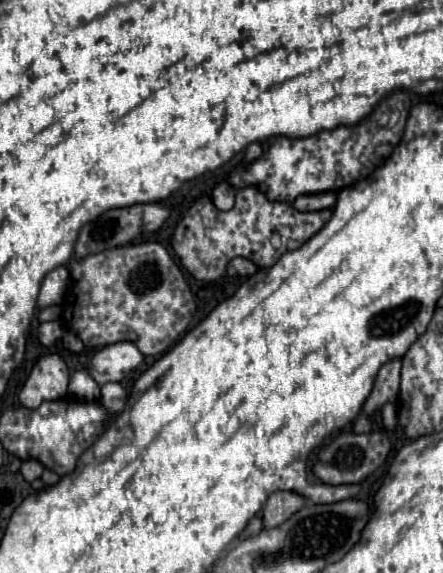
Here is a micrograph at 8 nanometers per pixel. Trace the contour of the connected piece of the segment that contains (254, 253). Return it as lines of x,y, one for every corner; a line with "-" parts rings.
244,187
236,193
236,203
230,211
214,207
208,195
202,195
190,203
178,221
170,245
180,263
200,281
216,281
224,275
226,263
234,257
246,257
256,267
268,269
286,251
304,245
316,231
324,227
332,211
300,213
290,203
270,201
258,187

